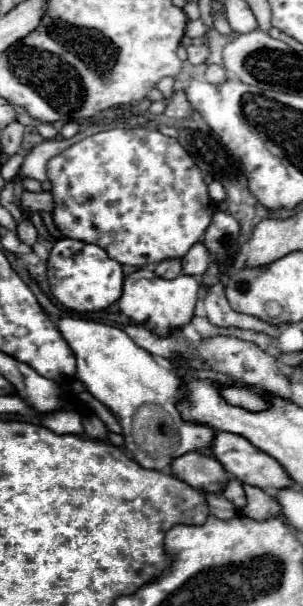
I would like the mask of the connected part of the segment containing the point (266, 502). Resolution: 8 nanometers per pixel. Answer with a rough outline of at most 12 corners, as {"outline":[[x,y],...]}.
{"outline":[[245,486],[243,514],[263,520],[281,512],[265,490]]}

